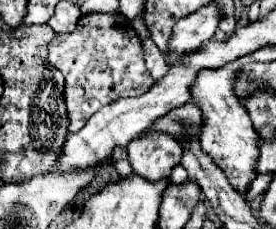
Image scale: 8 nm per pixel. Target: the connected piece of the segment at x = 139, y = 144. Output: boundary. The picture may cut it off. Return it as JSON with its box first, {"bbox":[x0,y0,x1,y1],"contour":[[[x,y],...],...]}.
{"bbox":[128,132,182,180],"contour":[[[146,132],[128,144],[128,158],[132,170],[146,180],[160,180],[180,162],[182,148],[172,134]]]}

